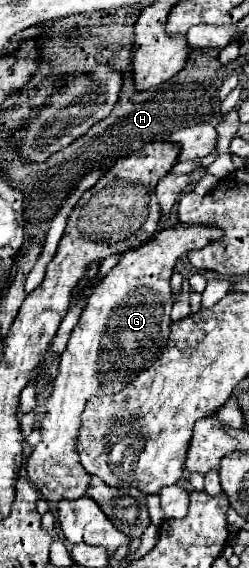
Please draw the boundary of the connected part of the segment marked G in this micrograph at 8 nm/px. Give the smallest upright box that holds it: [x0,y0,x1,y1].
[27,222,221,500]

